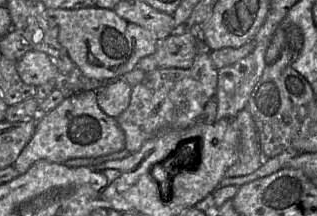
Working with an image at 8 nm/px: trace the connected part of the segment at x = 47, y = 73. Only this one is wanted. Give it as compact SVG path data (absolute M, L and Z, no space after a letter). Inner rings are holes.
M30 50L16 62L20 78L28 85L38 87L44 83L53 82L56 77L55 62L46 53Z

